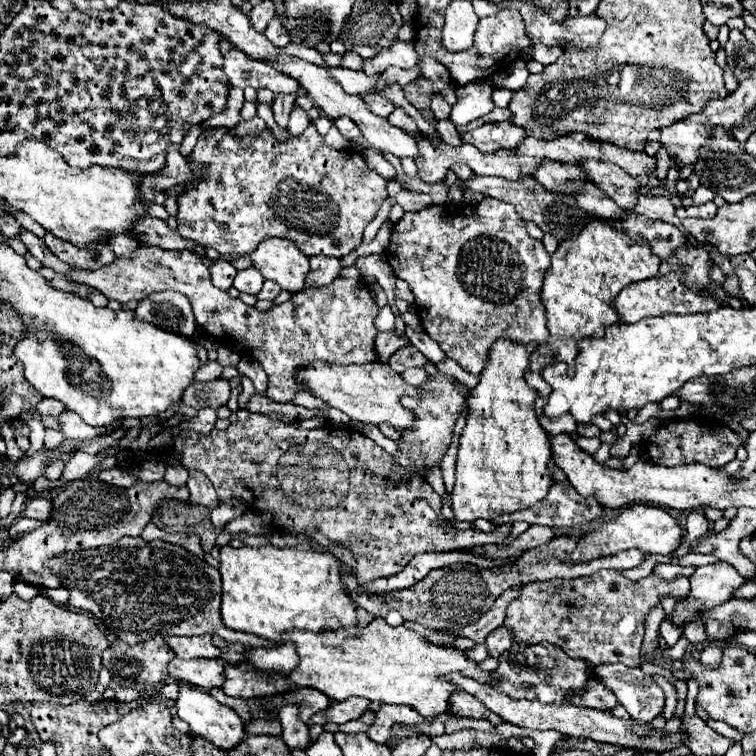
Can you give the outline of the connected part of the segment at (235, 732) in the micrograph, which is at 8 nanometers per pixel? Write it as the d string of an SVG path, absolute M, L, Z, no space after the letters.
M180 685L180 697L176 701L176 707L178 707L178 717L190 725L192 733L204 735L208 741L212 741L216 747L224 751L234 749L236 745L240 745L246 739L242 719L230 707L218 703L210 693L202 689L196 689L192 685Z

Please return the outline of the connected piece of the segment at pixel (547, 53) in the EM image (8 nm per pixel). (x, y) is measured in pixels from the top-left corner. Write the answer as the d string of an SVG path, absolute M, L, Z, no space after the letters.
M534 45L534 51L532 51L532 59L536 59L536 61L542 63L542 65L550 65L550 63L554 63L560 55L562 55L562 49L560 49L560 47Z

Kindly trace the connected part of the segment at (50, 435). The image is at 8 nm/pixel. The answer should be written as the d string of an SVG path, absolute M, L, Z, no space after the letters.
M46 429L46 439L44 439L44 447L46 449L56 449L62 441L64 441L64 433L62 431Z

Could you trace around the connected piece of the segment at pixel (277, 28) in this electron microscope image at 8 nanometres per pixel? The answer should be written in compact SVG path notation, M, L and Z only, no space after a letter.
M274 17L268 27L266 27L266 37L276 45L276 47L284 47L290 43L290 33L286 31L286 27L278 21L278 17Z

